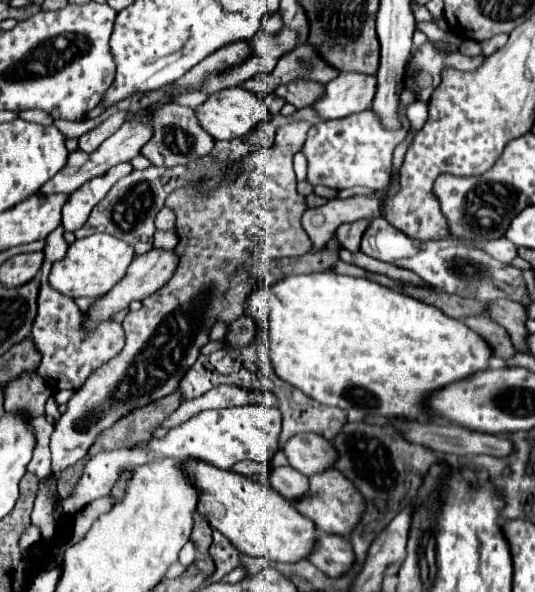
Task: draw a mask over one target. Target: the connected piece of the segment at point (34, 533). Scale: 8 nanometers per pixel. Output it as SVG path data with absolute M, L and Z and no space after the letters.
M31 524L31 526L21 534L21 540L19 540L21 550L25 552L29 546L33 546L33 544L37 544L37 542L41 542L41 530L39 530L35 524Z

